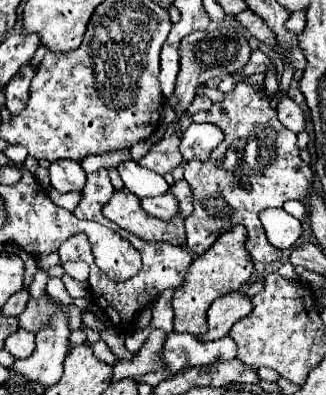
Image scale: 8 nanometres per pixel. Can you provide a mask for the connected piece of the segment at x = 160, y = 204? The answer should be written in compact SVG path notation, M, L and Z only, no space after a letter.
M170 192L156 196L156 198L144 198L144 200L140 200L140 206L144 208L144 212L148 212L150 216L156 216L164 222L172 220L178 214L178 200Z

